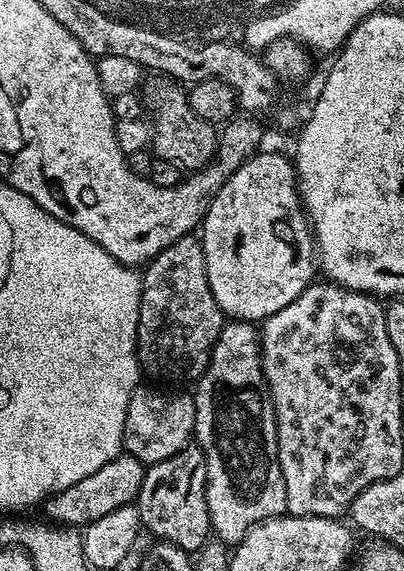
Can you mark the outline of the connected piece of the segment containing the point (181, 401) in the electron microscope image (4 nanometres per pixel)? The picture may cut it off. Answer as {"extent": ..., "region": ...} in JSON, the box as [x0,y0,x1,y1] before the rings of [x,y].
{"extent":[122,385,195,466],"region":[[[139,385],[132,393],[131,402],[127,407],[127,419],[124,421],[122,441],[126,454],[139,459],[146,466],[169,459],[171,455],[185,448],[192,438],[195,421],[192,394],[150,386]]]}

